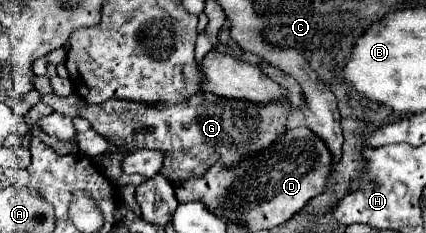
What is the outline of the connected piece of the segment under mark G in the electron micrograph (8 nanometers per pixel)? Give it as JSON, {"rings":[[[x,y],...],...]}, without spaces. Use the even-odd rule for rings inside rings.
{"rings":[[[197,93],[179,105],[145,105],[135,101],[111,99],[103,105],[77,105],[79,117],[91,123],[99,135],[117,147],[127,145],[129,153],[135,149],[163,151],[165,163],[161,173],[171,181],[185,181],[203,175],[215,161],[231,167],[251,153],[269,147],[279,133],[285,131],[289,103],[277,101],[269,105],[253,105],[247,101],[221,99],[213,93]]]}

